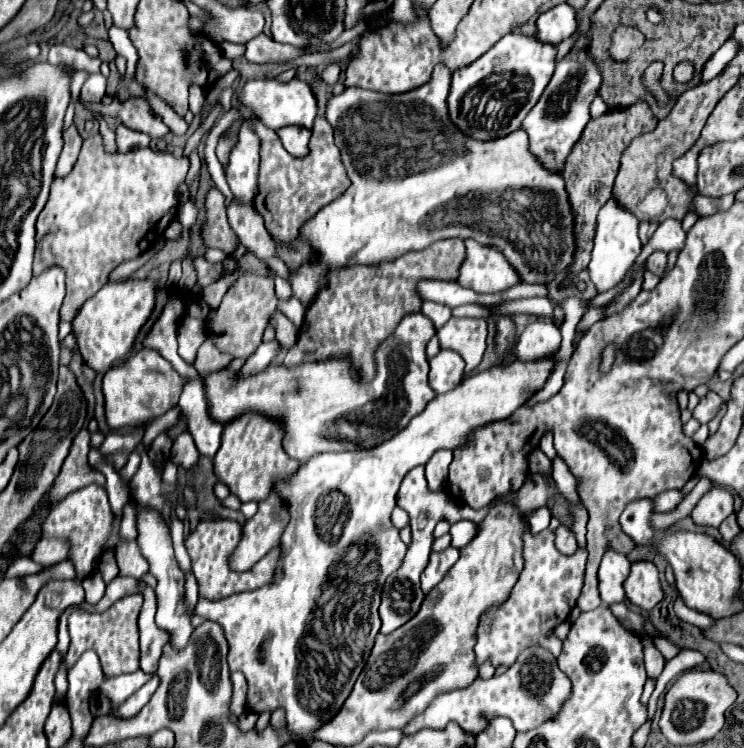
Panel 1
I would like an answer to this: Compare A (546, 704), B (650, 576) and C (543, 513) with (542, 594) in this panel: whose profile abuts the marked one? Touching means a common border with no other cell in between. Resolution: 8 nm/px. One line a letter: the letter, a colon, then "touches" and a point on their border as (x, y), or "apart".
A: touches (533, 646)
B: apart
C: touches (536, 533)

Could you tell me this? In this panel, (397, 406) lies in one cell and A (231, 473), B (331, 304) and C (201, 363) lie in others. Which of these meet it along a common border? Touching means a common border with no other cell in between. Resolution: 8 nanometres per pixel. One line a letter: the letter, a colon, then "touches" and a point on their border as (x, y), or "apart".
A: touches (282, 430)
B: touches (348, 356)
C: touches (214, 371)

